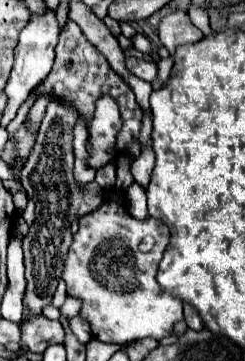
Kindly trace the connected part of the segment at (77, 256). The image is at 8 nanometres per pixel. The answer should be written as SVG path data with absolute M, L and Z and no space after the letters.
M124 197L104 199L104 203L98 209L94 209L92 213L80 219L80 229L76 231L74 241L70 245L62 279L66 281L68 295L82 301L80 317L88 321L94 339L116 345L144 337L152 337L158 341L162 337L168 337L174 325L184 319L182 301L162 291L162 287L156 283L158 263L162 259L168 241L170 241L170 231L162 227L160 221L154 217L148 219L132 217L126 209Z

